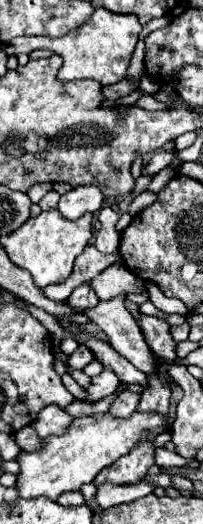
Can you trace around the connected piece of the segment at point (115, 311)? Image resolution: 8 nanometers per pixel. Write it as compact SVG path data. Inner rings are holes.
M121 294L113 300L99 302L97 308L91 308L91 312L83 312L83 314L103 328L103 332L109 336L111 346L119 354L123 354L135 368L139 368L145 374L153 374L159 362L149 350L137 322L125 308L123 304L125 299L126 295Z

